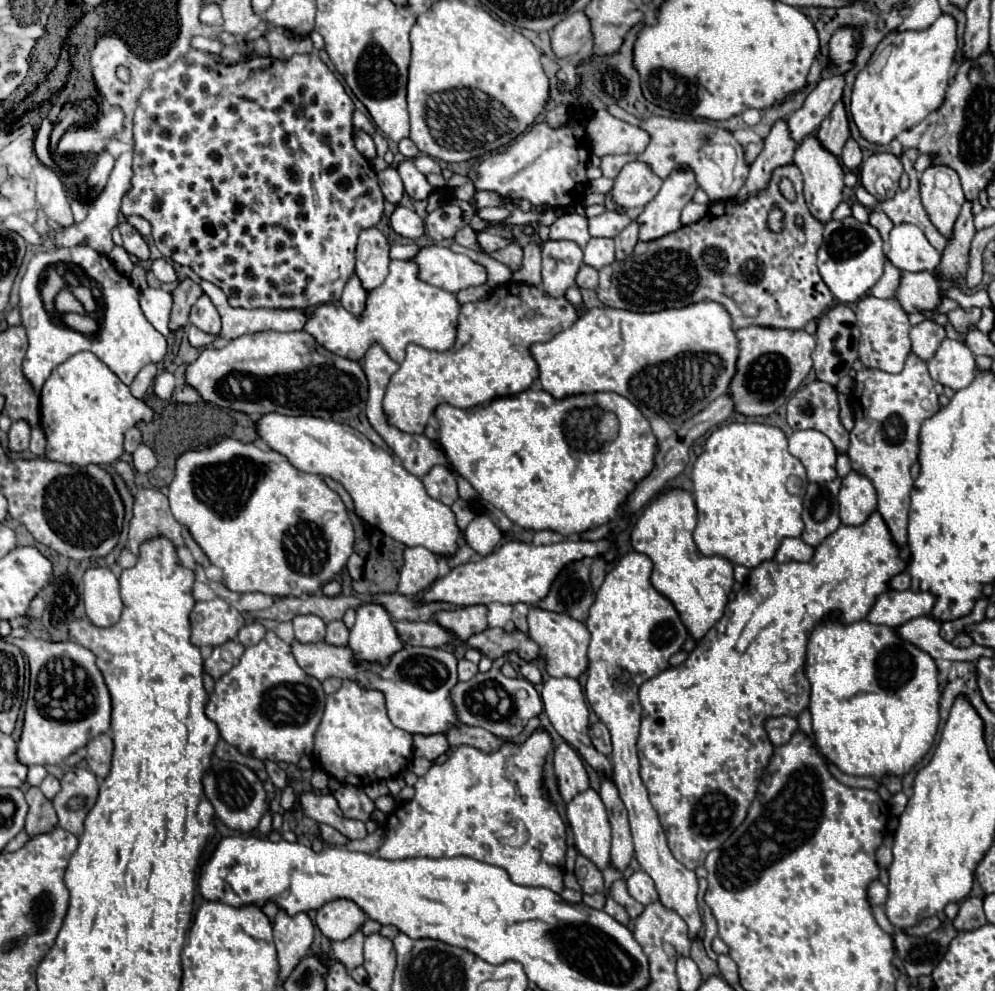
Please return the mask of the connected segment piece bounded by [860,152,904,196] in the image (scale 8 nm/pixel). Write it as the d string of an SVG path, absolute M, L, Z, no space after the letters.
M880 152L880 154L872 154L864 164L862 164L862 186L876 196L876 190L874 190L874 182L878 176L886 174L890 176L894 182L898 182L900 174L904 172L902 168L902 162L898 156L890 154L890 152Z

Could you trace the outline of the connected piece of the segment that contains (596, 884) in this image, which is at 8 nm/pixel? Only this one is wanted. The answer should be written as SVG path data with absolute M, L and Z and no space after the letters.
M578 854L578 858L576 858L576 878L578 878L584 894L604 892L602 872L596 868L594 862L590 862L590 860L584 858L582 854Z

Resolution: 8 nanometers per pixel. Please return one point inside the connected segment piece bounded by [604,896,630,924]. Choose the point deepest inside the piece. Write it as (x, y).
(613, 908)

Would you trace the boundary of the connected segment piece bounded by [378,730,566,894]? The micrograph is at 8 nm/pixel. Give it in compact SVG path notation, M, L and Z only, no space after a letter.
M546 730L532 732L524 744L504 740L500 750L492 754L476 750L474 746L454 748L444 764L432 764L432 768L418 778L414 798L388 816L386 842L378 850L378 856L384 860L470 856L504 868L516 884L544 886L560 894L564 890L566 826L544 790L544 762L550 748L552 738Z

